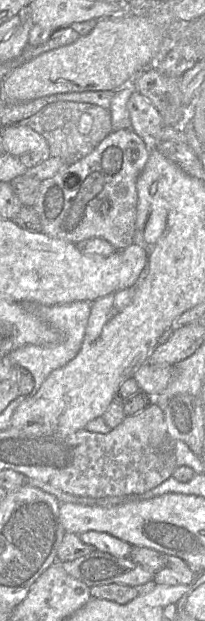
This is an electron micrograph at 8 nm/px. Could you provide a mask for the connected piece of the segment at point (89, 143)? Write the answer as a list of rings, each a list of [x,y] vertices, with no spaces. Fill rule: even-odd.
[[[60,101],[48,104],[33,116],[16,125],[31,128],[45,138],[51,157],[59,157],[69,165],[89,155],[112,131],[109,109],[83,103]]]

